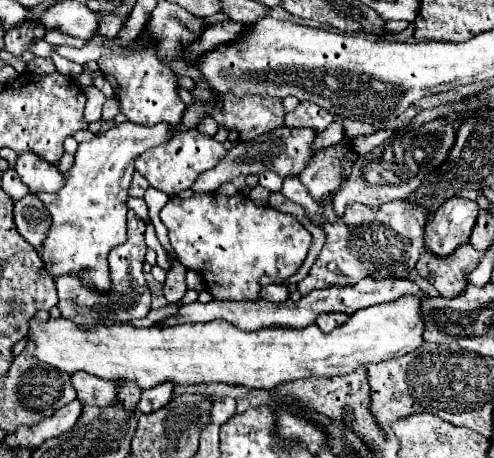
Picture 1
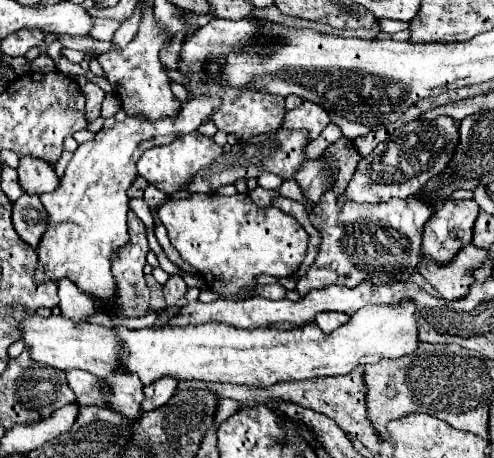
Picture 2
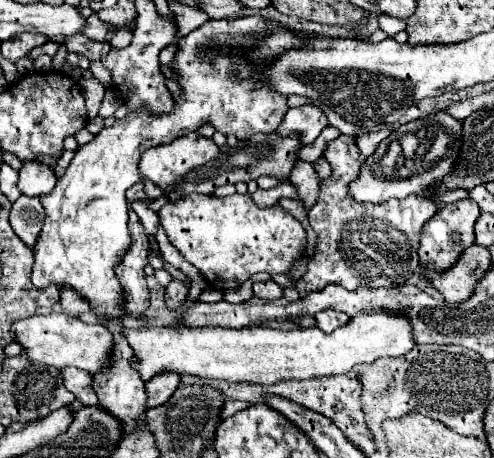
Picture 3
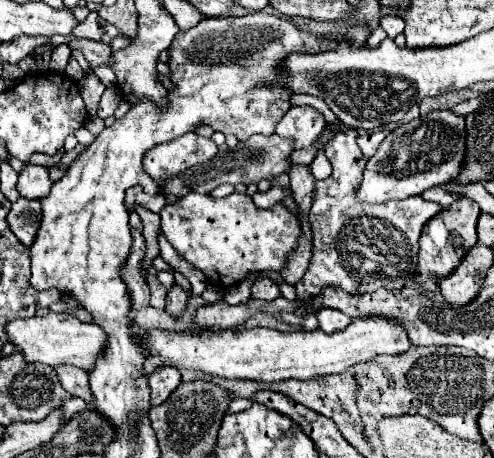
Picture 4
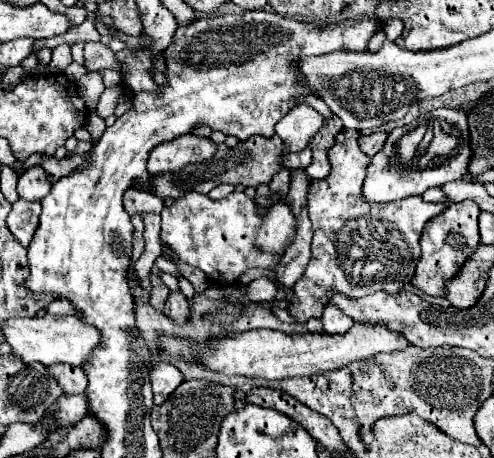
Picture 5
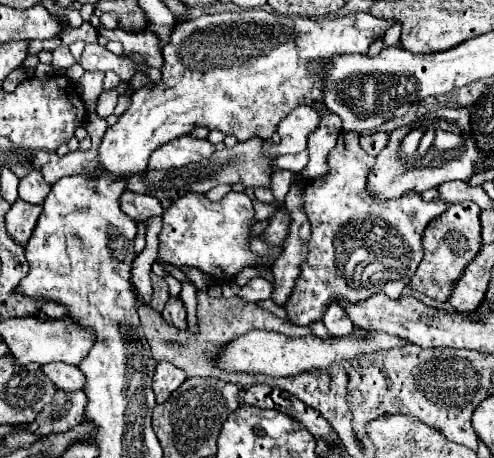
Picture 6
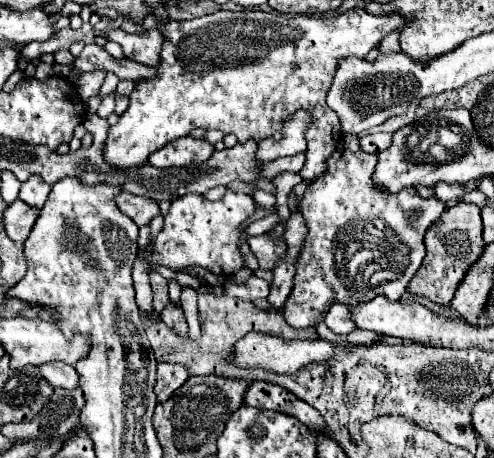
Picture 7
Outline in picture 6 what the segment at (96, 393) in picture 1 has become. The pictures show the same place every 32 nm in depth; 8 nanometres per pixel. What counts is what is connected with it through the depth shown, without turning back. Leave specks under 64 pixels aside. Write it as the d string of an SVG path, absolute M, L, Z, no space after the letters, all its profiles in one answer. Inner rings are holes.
M54 362L54 364L42 366L42 370L64 392L76 392L76 390L84 388L84 374L80 372L78 366Z

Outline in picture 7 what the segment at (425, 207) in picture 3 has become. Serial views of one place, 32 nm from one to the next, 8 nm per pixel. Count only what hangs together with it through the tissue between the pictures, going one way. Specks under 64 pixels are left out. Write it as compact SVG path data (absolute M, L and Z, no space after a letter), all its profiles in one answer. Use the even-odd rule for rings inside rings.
M342 136L336 152L328 158L328 172L306 188L300 210L308 224L308 238L304 242L302 256L296 264L296 278L292 294L284 304L284 318L294 328L316 326L324 320L324 312L334 302L342 302L346 306L362 304L382 294L388 300L400 300L410 278L416 274L424 260L424 232L440 218L446 210L446 204L438 198L424 200L416 190L408 188L408 192L400 192L398 196L388 196L374 188L370 176L376 166L376 156L368 154L360 148L358 136Z

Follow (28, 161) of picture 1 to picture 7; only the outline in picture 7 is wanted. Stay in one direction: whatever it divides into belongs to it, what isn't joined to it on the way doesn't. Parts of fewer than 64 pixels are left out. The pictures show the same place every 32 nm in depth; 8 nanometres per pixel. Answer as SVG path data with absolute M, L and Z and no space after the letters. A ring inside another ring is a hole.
M30 176L20 186L20 200L24 200L30 206L36 206L36 208L44 206L48 194L50 194L50 186L44 184L44 180L40 180L40 176Z

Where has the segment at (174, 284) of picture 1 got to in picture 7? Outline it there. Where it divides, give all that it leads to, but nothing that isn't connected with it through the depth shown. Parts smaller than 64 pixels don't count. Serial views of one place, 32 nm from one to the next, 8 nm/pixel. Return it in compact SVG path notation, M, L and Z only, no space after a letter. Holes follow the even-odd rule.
M168 302L168 306L160 312L160 318L180 336L188 336L188 326L186 326L186 318L184 318L184 310L180 304L172 304Z

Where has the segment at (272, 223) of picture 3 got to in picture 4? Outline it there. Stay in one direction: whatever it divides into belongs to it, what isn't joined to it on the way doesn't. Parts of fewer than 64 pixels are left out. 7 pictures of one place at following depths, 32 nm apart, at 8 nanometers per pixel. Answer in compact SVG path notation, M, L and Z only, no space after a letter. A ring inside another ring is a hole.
M190 192L182 198L178 198L174 204L166 204L160 212L162 218L162 232L168 238L168 242L178 250L178 254L204 272L208 282L216 286L218 290L230 290L236 288L246 276L254 272L282 272L282 268L288 264L290 252L296 250L296 244L300 244L300 222L298 218L288 212L282 204L280 208L268 208L260 210L254 206L252 198L248 194L230 194L226 198L212 198L206 194Z

